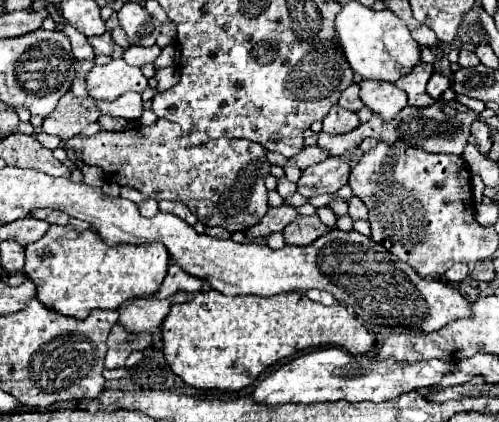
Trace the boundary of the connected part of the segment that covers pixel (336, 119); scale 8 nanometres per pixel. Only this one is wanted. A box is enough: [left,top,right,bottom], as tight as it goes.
[322,106,360,134]

